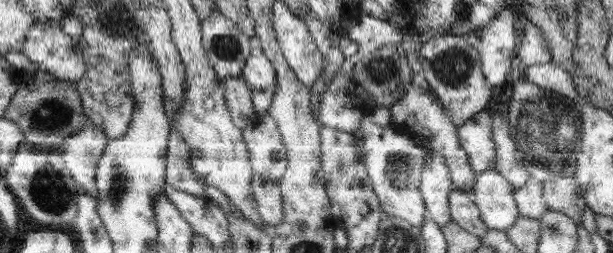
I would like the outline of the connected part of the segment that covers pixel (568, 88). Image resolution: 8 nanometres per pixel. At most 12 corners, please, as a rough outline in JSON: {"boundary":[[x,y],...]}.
{"boundary":[[551,62],[532,64],[526,79],[581,105],[571,74]]}

